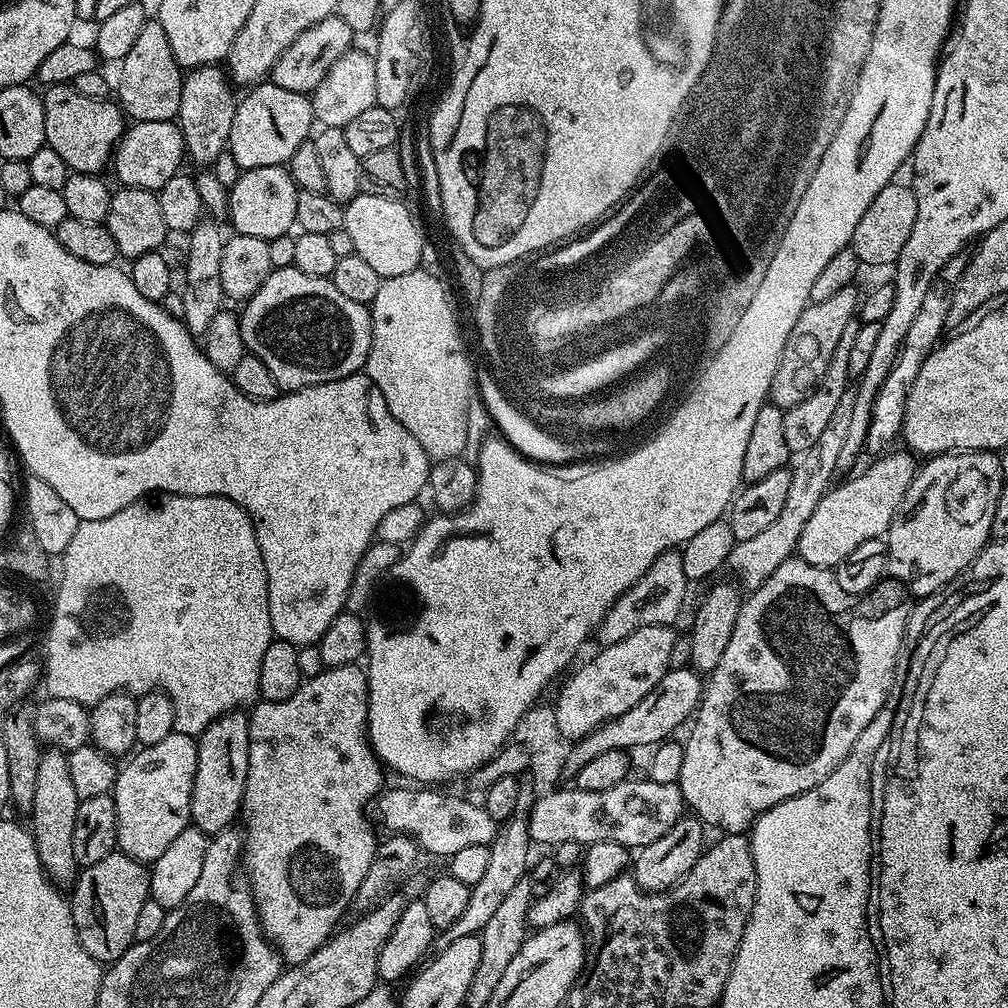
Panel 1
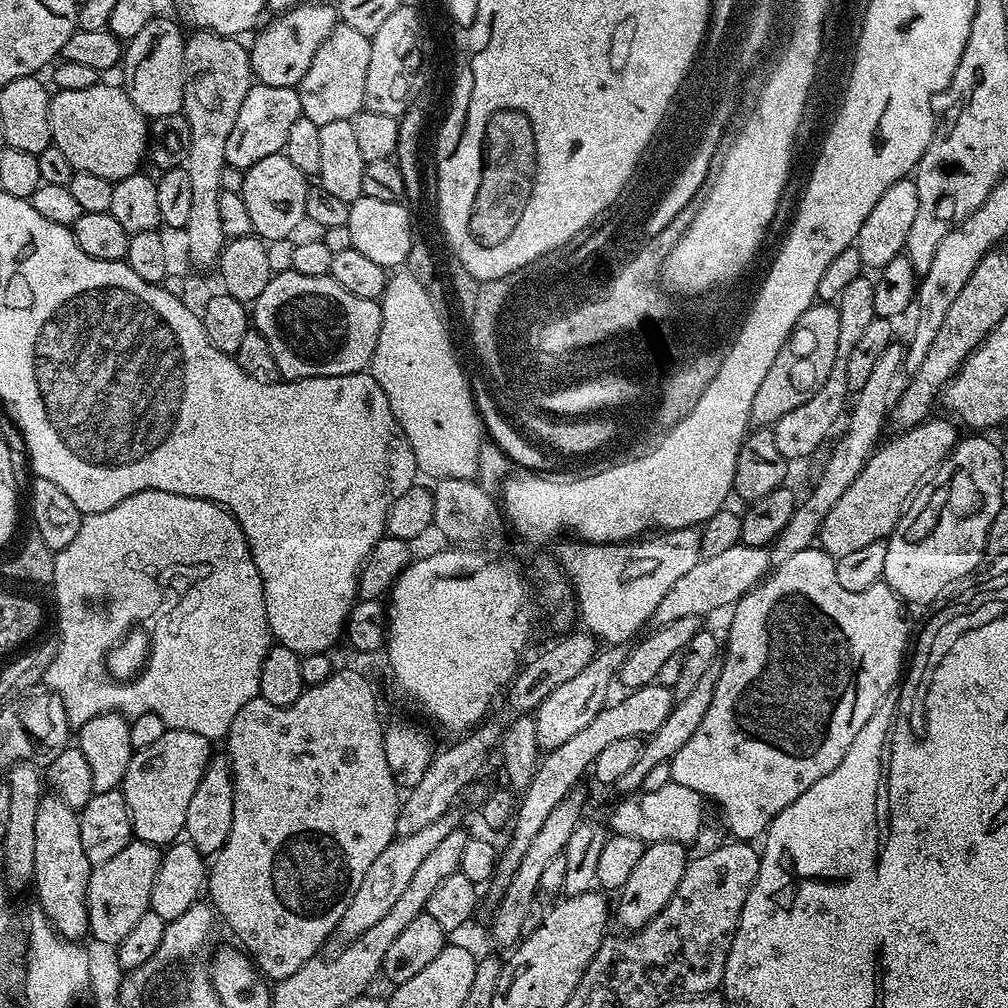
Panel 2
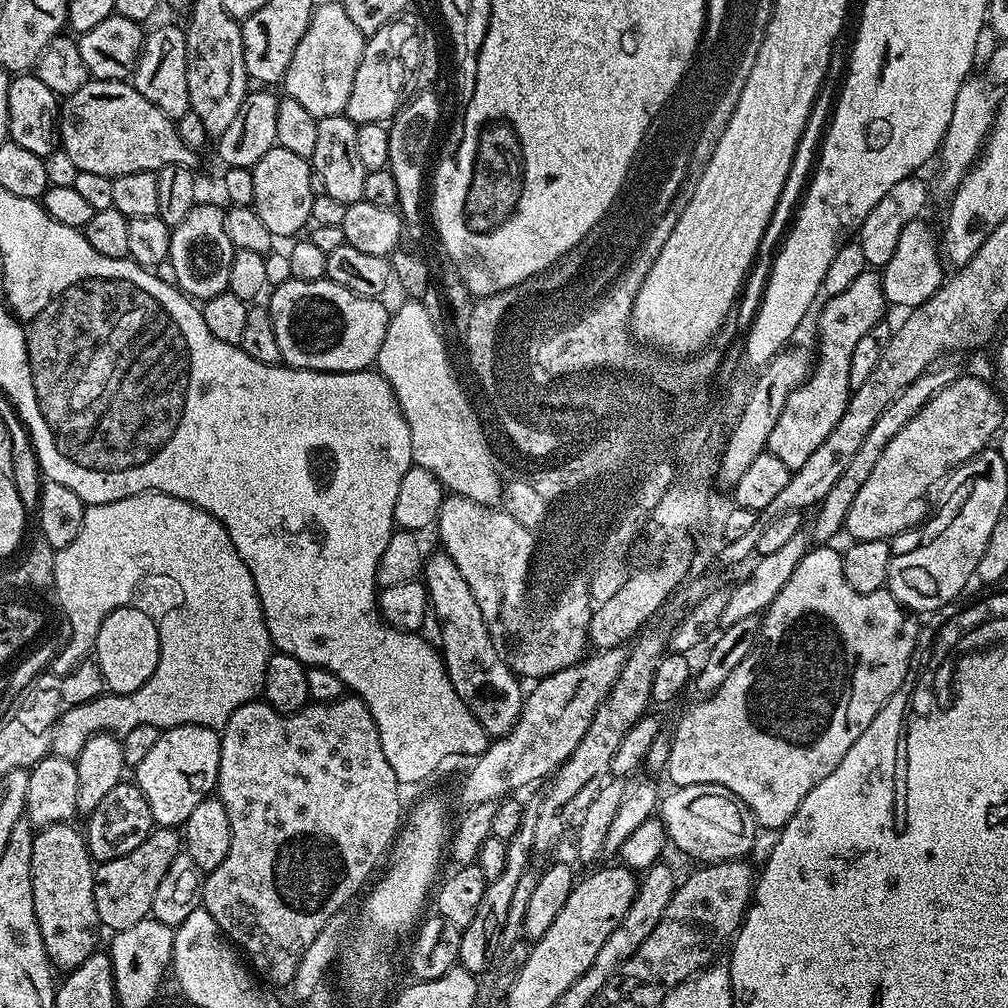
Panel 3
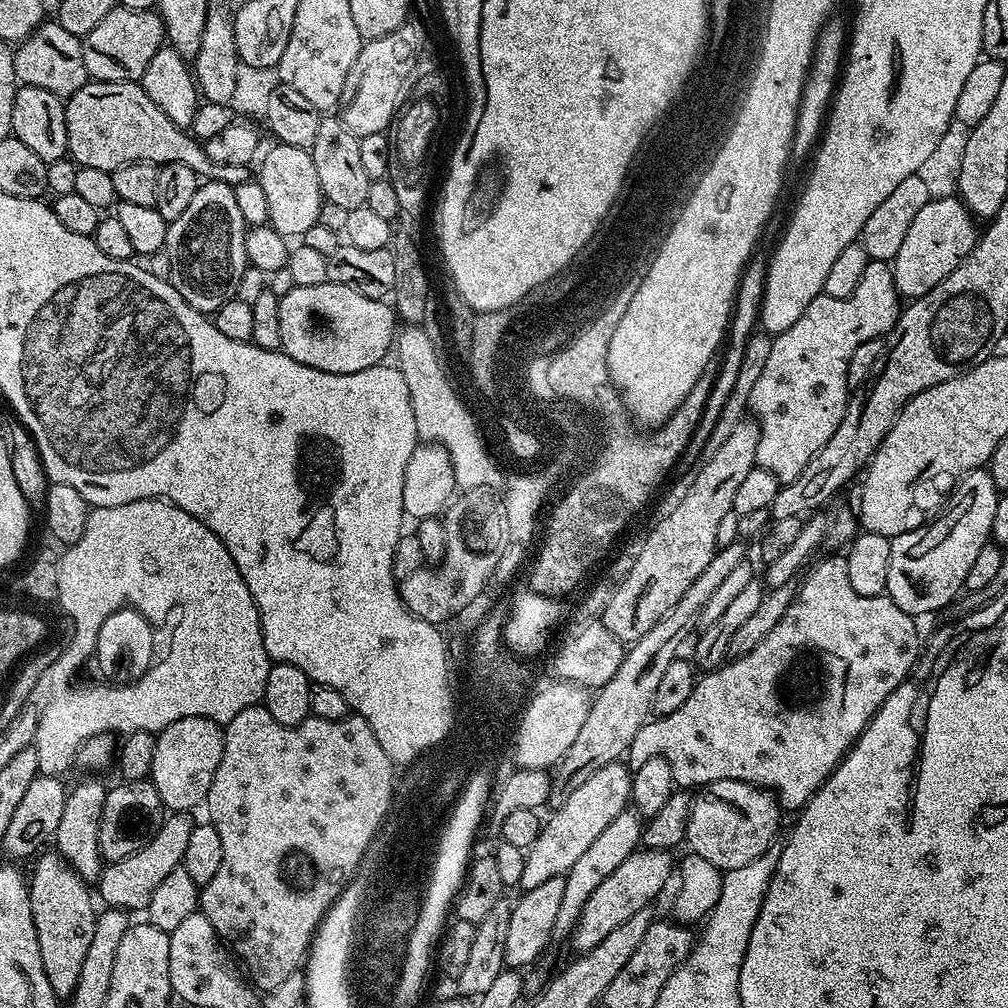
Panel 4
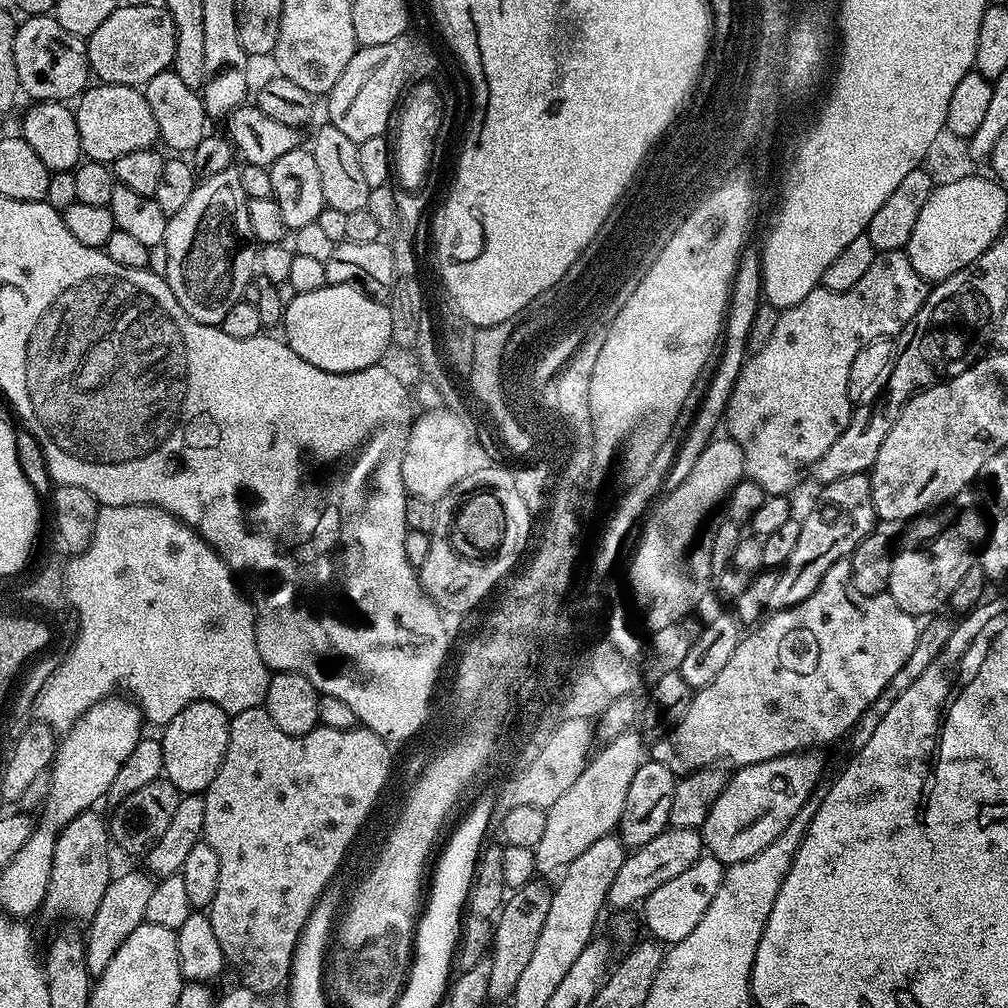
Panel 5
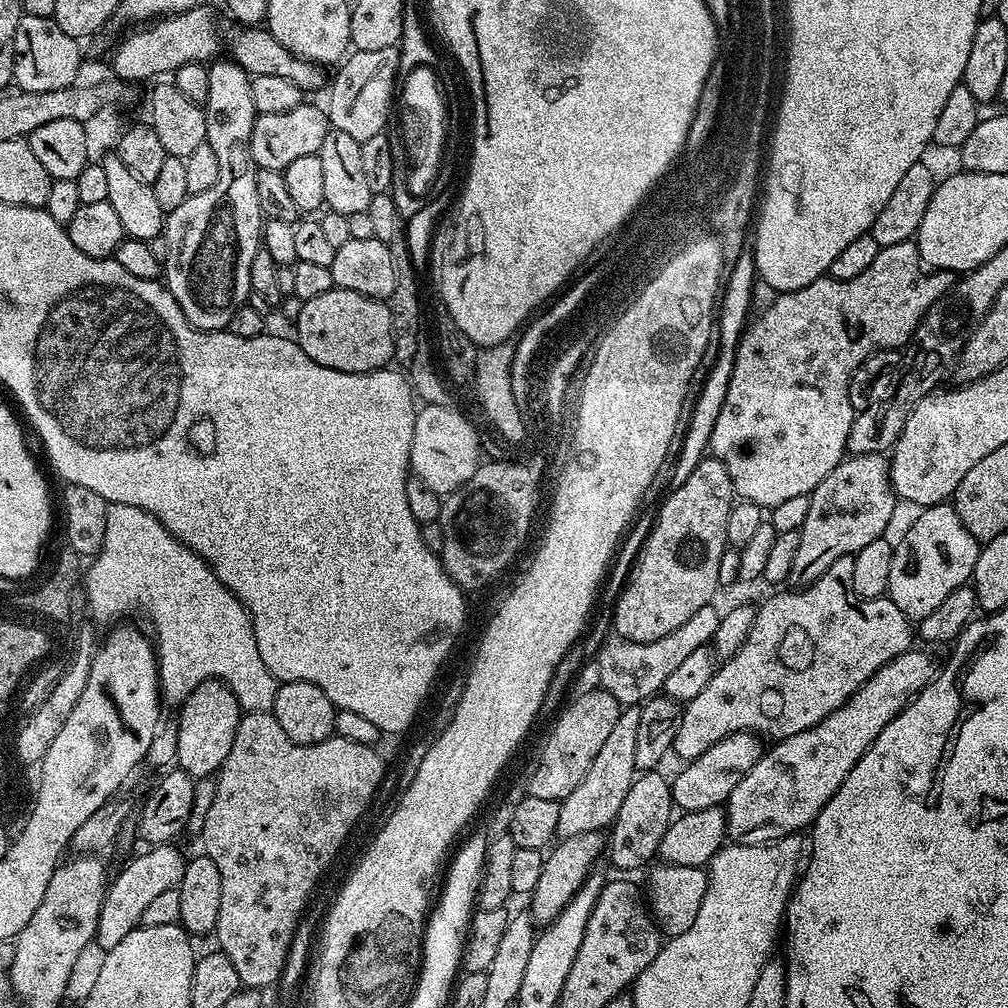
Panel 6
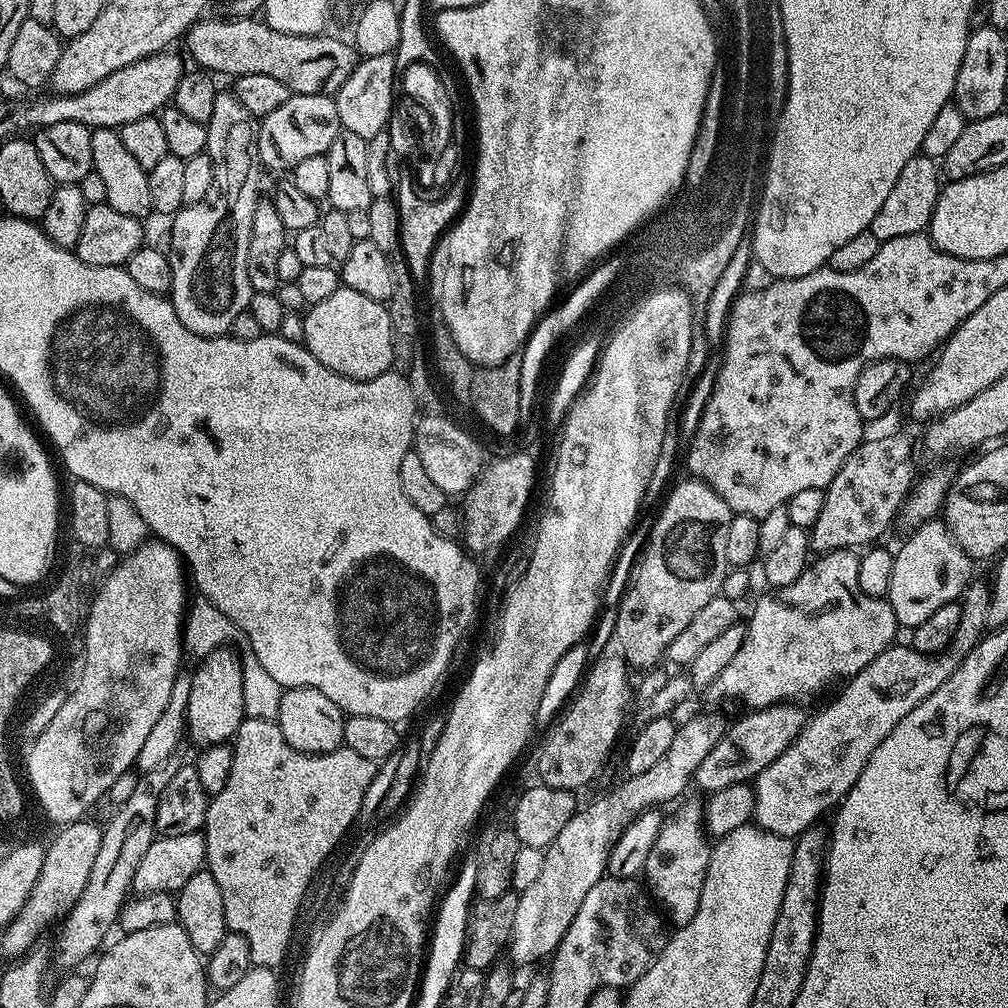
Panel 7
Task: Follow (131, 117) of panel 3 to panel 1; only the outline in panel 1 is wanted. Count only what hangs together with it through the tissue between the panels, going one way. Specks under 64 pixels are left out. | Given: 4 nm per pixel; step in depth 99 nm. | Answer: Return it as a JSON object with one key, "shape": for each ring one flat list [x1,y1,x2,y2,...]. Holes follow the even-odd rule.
{"shape":[[71,83,51,85,43,98,47,147,55,150,73,172,103,173,126,127,126,116,119,103,112,101,111,104,108,98,90,98]]}

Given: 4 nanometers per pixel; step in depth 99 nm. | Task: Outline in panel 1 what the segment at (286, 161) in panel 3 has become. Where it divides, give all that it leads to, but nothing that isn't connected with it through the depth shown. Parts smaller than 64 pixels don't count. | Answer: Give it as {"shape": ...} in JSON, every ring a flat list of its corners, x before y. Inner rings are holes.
{"shape":[[258,166,241,171,238,182,228,189,228,218,235,235,250,234,250,238,270,241,293,231,296,223,294,206,297,194,296,183,284,166]]}

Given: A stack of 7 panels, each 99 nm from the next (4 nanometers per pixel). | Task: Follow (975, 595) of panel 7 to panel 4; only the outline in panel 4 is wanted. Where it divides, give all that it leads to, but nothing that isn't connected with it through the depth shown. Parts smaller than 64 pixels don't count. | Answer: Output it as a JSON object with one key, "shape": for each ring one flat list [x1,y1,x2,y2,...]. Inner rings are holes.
{"shape":[[719,780,695,793,686,844,692,847,691,855,706,858,721,873,738,870,738,866,754,862,754,858,773,847,780,815,780,801,767,788,737,780]]}

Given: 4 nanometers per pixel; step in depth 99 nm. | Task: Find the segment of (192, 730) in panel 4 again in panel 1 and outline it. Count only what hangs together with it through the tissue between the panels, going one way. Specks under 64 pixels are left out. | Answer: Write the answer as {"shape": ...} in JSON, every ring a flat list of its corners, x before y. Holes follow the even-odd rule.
{"shape":[[173,730,162,742,154,742,149,748,141,747,128,762,116,774,116,847,135,860,154,862,162,858,182,830,190,827,190,802,198,766,196,740]]}

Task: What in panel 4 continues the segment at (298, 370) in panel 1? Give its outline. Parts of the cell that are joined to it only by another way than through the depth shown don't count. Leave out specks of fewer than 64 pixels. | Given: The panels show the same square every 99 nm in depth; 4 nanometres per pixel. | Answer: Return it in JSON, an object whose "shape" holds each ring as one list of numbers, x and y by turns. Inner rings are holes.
{"shape":[[330,283,322,286,295,286,288,294,280,297,278,319,282,322,282,351,294,358,294,362,302,362,314,370,330,374,354,374,381,363,387,352,389,355,398,332,396,309,387,299,366,298,366,294,350,290,350,286]]}

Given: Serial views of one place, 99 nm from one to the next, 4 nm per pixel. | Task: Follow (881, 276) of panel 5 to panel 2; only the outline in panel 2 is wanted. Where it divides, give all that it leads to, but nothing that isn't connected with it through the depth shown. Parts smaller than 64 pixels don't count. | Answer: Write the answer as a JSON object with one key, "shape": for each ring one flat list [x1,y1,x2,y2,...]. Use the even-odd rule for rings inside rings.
{"shape":[[862,274,842,290,838,301,840,317,838,318,838,354,834,358,834,366,830,370,830,378,821,388,817,388,815,394,798,410,790,410,790,414,782,417,772,428,774,442,778,442,778,454,782,454,789,462,800,460,803,456,808,456,828,435,832,432,832,427,836,424,836,419,843,417,846,412,846,401,850,396,850,389,846,382,846,358,850,358,850,350,854,350,854,345,858,338,862,338,862,333,870,322,877,319,874,310,874,280,871,275]]}

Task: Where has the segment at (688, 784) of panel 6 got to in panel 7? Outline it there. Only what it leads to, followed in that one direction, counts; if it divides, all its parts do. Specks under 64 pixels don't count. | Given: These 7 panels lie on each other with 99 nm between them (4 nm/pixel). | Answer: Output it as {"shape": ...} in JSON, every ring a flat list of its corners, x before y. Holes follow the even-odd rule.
{"shape":[[792,702,775,704,769,708,745,711,743,713,745,716,741,720,736,720,733,724,731,721,725,727,722,738,716,743,714,750,710,750,710,754,706,754,702,766,698,766,694,781,695,787,700,787,704,794,711,794,718,790,726,790,726,786,755,781,756,776,762,774,762,770,766,770,766,766,770,766,770,762,774,762,774,758,778,758,778,754,782,754,782,750,786,750,786,746,790,746,794,742,794,738,798,738,798,734,806,723,806,715,804,716,804,712,800,708,803,707]]}

